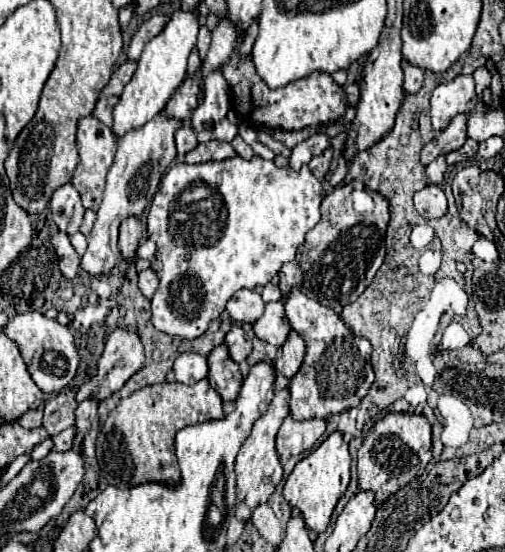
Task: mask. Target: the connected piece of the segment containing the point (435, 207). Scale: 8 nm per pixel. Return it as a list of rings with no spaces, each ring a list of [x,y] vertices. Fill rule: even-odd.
[[[425,185],[415,193],[415,207],[421,217],[437,219],[447,213],[447,197],[439,185]]]

